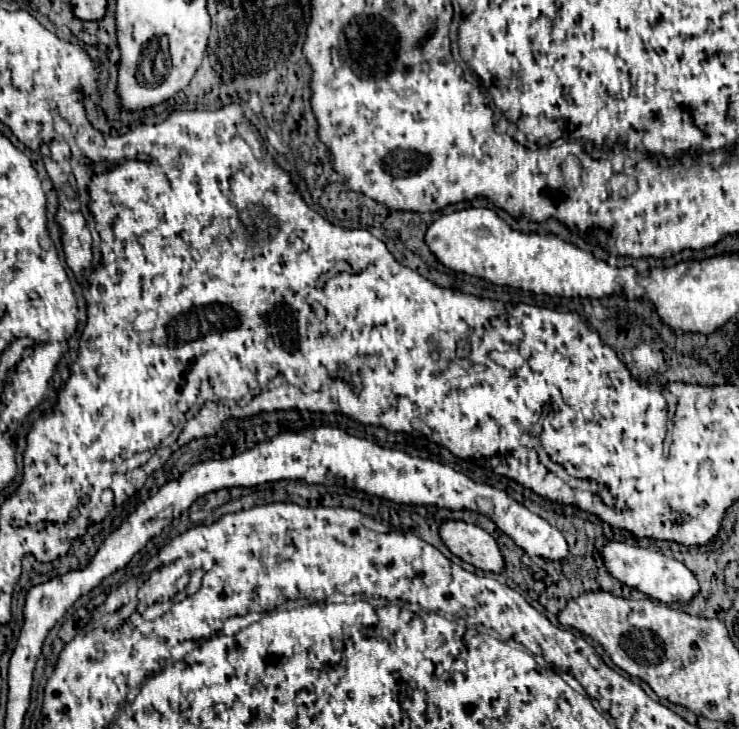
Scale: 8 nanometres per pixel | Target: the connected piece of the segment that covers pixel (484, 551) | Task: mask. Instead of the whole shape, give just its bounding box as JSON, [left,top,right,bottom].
[440,521,504,573]

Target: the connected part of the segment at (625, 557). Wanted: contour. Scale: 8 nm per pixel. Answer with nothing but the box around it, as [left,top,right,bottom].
[600,541,698,603]

